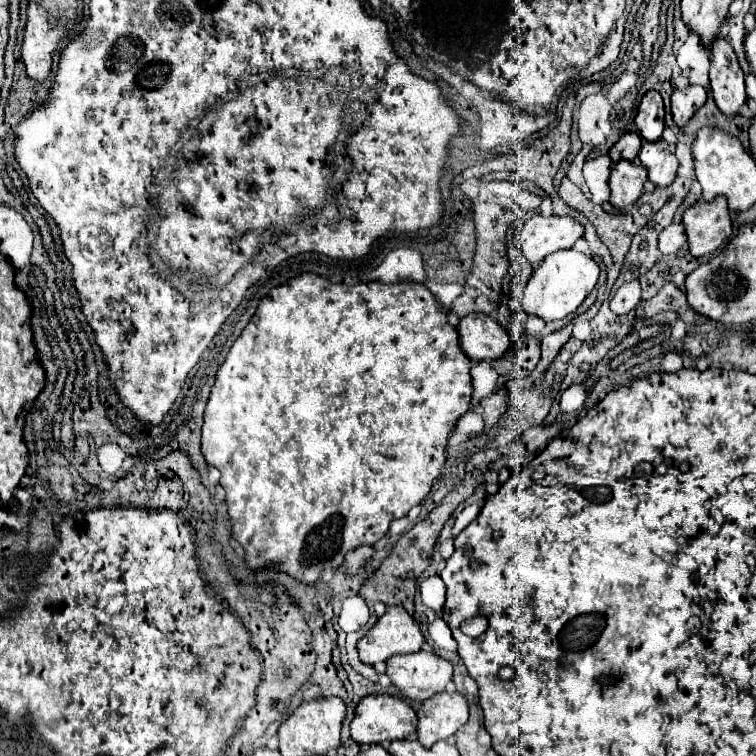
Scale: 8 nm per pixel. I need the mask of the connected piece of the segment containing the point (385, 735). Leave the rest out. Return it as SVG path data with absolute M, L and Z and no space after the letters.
M379 694L379 696L365 696L355 710L355 718L351 720L351 738L361 746L371 746L379 742L393 742L403 740L417 728L415 710L401 698Z

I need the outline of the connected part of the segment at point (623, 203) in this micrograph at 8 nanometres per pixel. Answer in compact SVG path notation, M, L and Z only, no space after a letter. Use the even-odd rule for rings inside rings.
M621 160L613 164L609 186L611 186L611 204L617 210L627 210L643 194L643 184L647 180L645 168L637 160Z

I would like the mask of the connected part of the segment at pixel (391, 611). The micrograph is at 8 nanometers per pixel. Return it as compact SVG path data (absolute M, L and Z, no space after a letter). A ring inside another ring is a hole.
M389 606L377 624L359 640L357 650L363 664L383 662L395 654L421 650L423 634L413 616L401 606Z

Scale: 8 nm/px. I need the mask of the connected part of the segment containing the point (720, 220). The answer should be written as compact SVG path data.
M719 196L713 202L697 202L683 214L683 226L687 228L689 252L693 256L707 256L719 250L733 232L727 200Z

